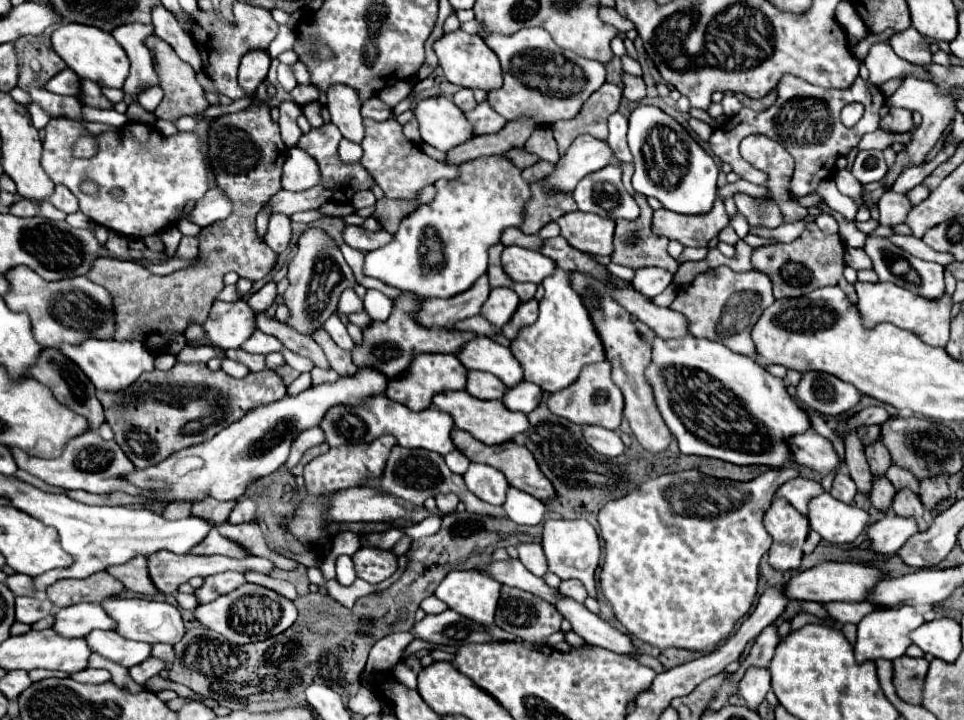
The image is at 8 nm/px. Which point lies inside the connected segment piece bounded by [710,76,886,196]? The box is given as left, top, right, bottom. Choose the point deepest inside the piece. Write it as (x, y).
(805, 119)

